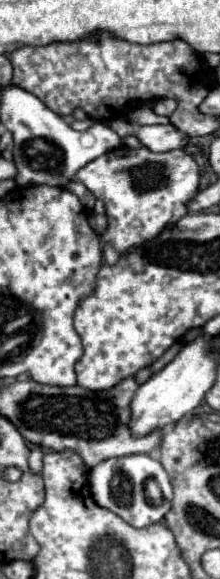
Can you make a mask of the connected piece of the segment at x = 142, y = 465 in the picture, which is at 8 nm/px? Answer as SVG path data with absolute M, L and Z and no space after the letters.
M126 455L106 459L100 465L88 471L88 485L92 491L92 499L122 517L126 523L134 527L148 527L164 519L170 511L172 501L172 485L168 473L162 469L160 461L148 455Z

